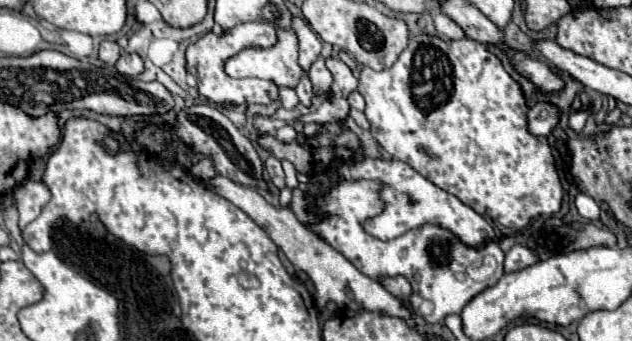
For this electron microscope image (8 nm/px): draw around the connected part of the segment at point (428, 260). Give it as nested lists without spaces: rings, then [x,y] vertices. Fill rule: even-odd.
[[[343,181],[327,197],[319,199],[319,207],[323,211],[321,215],[311,213],[313,205],[317,205],[317,201],[305,199],[305,195],[299,189],[293,191],[293,211],[299,217],[299,221],[309,223],[315,233],[319,233],[331,247],[337,247],[337,251],[345,255],[363,275],[373,279],[385,275],[405,275],[413,285],[413,311],[427,323],[439,323],[451,313],[461,313],[463,307],[475,295],[479,295],[487,287],[493,287],[505,273],[505,253],[501,251],[497,241],[491,241],[477,251],[465,247],[453,233],[435,225],[423,225],[421,229],[413,229],[387,243],[367,235],[363,231],[363,221],[367,217],[377,215],[383,207],[383,201],[379,199],[379,183],[375,181]],[[487,255],[491,255],[497,261],[493,277],[485,281],[471,279],[469,267],[479,267],[479,263],[483,263]]]

